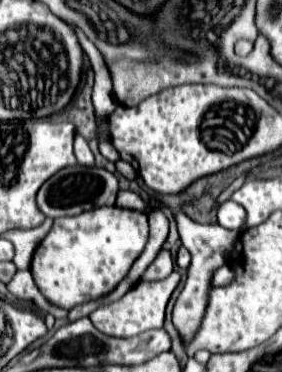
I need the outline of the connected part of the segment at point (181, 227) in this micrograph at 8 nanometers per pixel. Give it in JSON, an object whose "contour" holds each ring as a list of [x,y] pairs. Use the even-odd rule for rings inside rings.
{"contour":[[[176,211],[176,223],[178,223],[178,233],[182,239],[182,245],[190,251],[192,255],[192,263],[188,267],[188,279],[186,285],[182,289],[182,293],[176,299],[176,305],[172,309],[172,323],[182,339],[182,345],[188,347],[190,341],[194,339],[196,331],[200,329],[200,319],[204,319],[204,311],[208,307],[208,291],[212,289],[212,275],[218,267],[228,263],[230,251],[234,247],[234,241],[238,239],[236,231],[228,231],[220,225],[200,225],[194,223],[186,213]]]}

